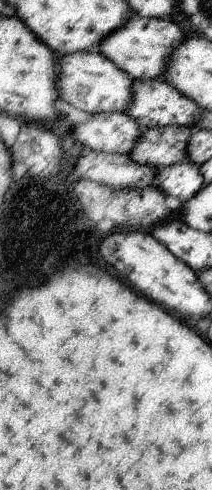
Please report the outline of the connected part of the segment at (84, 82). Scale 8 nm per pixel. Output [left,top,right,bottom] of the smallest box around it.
[56,51,134,113]

